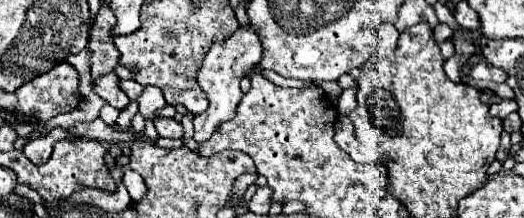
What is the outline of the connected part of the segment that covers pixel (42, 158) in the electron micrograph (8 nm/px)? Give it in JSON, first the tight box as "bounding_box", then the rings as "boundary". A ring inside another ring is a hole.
{"bounding_box":[24,127,72,165],"boundary":[[[56,127],[52,129],[48,135],[42,135],[38,139],[28,139],[26,145],[24,145],[24,155],[34,163],[34,165],[42,165],[50,159],[50,153],[52,153],[52,145],[58,141],[58,139],[72,139],[70,133],[66,133],[66,129],[62,127]]]}

